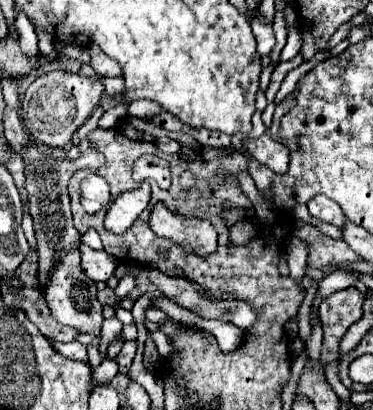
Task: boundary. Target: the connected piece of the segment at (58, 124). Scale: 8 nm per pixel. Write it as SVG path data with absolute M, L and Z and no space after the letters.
M50 71L36 77L36 81L26 89L20 105L20 117L34 141L40 141L52 149L70 149L72 133L98 107L102 93L104 85L96 77L80 77L68 71Z

